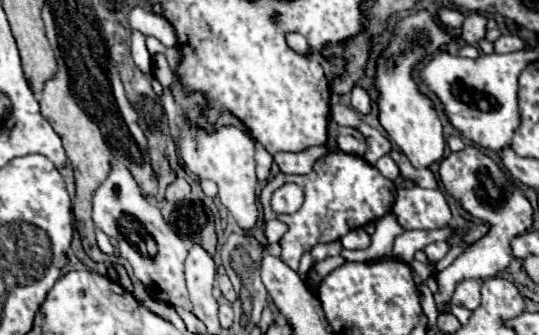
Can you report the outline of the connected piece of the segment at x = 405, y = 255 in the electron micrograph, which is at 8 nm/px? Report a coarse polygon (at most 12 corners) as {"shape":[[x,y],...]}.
{"shape":[[450,227],[404,231],[396,237],[392,255],[412,263],[414,253],[434,241],[446,241]]}

